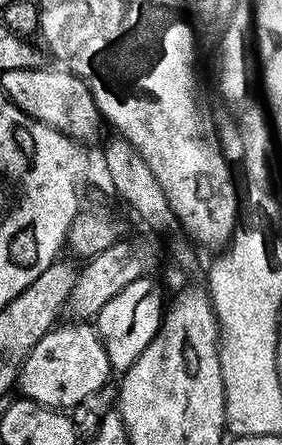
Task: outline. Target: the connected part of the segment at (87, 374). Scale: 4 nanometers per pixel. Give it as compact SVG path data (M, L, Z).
M76 323L67 324L64 328L62 326L52 328L41 338L41 342L37 342L37 346L33 346L33 350L19 368L17 392L22 399L32 400L45 408L74 410L83 398L108 383L107 376L112 375L111 364L105 354L103 343L99 340L98 331L90 323Z

